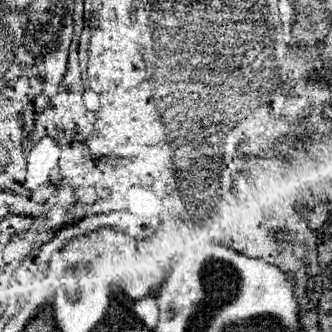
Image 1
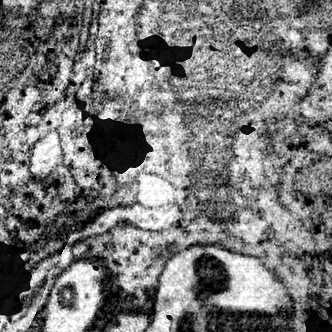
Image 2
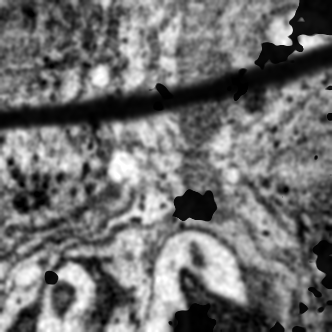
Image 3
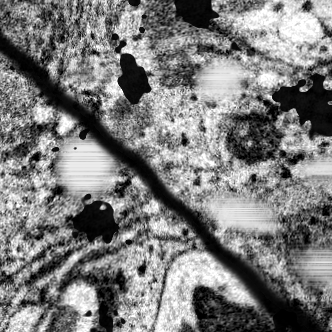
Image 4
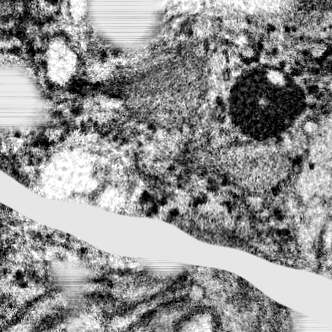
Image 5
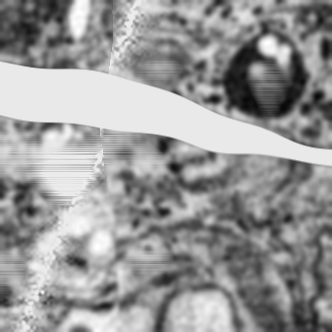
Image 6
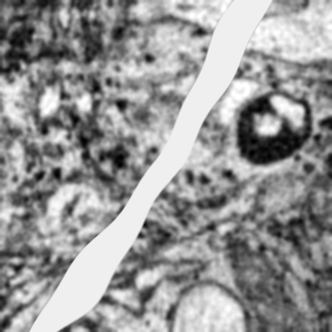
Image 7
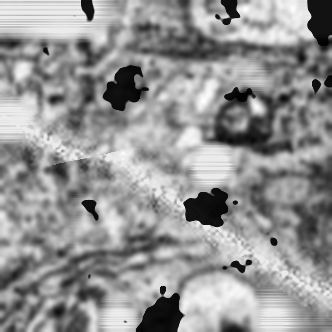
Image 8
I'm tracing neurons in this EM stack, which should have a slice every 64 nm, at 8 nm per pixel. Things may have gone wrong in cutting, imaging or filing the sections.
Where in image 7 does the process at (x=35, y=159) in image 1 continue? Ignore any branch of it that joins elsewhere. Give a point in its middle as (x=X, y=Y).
(x=50, y=99)

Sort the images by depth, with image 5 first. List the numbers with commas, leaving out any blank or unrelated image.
5, 6, 7, 8, 4, 3, 2, 1

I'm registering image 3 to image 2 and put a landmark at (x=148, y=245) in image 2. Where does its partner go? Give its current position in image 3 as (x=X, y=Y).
(x=143, y=238)

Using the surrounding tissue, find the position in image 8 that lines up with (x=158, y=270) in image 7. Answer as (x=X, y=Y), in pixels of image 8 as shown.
(x=162, y=260)

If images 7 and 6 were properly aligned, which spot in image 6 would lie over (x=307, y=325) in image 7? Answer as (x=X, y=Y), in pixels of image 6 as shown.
(x=287, y=305)

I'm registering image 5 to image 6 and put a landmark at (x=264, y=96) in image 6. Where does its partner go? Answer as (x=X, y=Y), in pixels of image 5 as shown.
(x=266, y=118)

